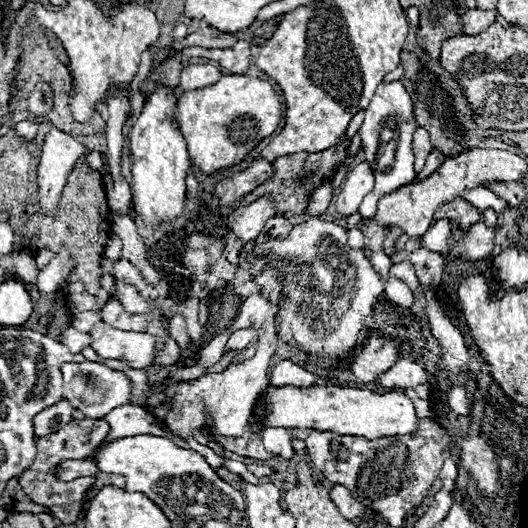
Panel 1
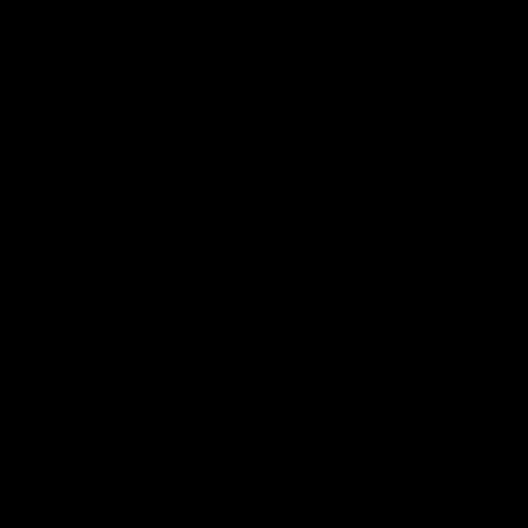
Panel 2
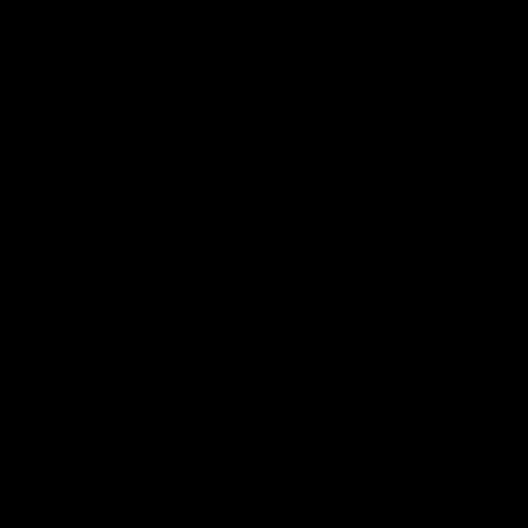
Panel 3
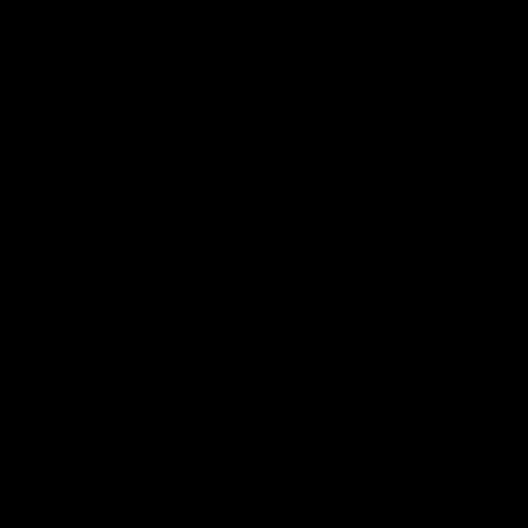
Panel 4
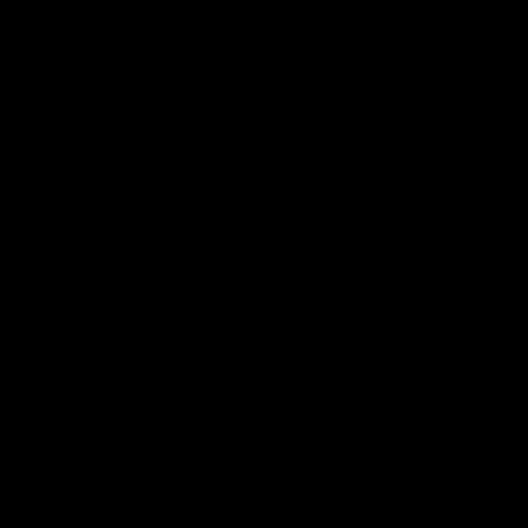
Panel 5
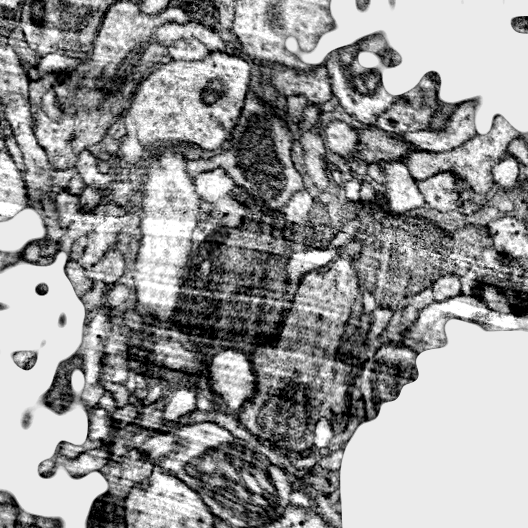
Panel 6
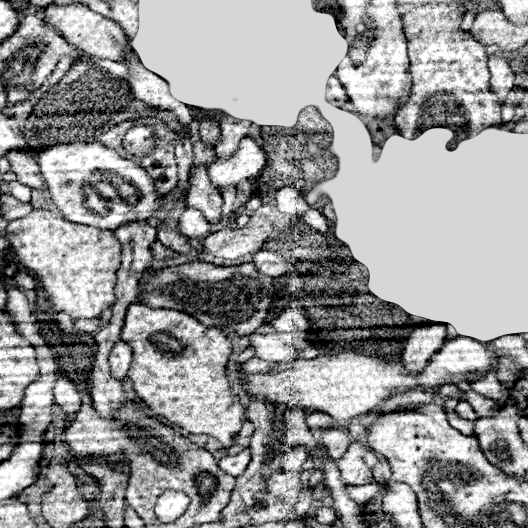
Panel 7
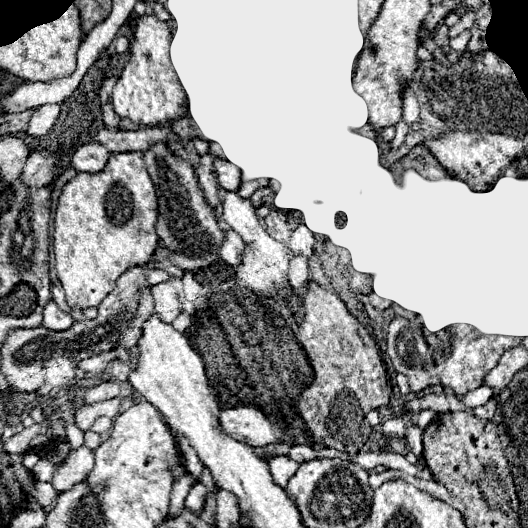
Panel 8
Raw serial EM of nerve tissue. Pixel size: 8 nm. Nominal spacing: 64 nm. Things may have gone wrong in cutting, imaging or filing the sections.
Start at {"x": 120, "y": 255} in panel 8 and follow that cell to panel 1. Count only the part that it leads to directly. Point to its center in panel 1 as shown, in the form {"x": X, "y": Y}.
{"x": 221, "y": 125}

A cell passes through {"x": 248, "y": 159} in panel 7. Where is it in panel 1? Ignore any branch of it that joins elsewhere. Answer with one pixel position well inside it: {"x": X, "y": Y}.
{"x": 439, "y": 237}

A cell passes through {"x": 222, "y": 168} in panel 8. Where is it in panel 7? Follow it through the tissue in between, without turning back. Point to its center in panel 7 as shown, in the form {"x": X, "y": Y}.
{"x": 193, "y": 223}

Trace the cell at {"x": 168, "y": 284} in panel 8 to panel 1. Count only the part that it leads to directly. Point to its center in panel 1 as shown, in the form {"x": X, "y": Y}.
{"x": 249, "y": 222}

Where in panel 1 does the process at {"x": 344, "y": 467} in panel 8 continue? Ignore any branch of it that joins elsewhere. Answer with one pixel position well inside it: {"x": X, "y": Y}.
{"x": 218, "y": 527}

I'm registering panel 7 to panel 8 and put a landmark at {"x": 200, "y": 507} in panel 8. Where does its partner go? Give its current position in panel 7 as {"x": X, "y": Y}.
{"x": 481, "y": 414}

